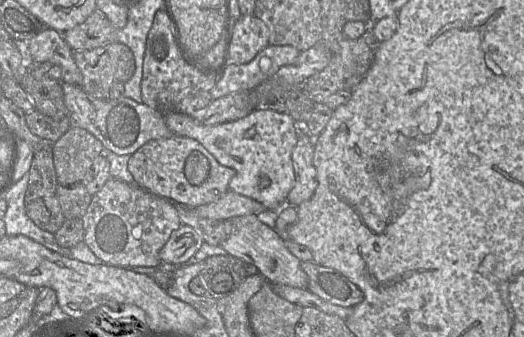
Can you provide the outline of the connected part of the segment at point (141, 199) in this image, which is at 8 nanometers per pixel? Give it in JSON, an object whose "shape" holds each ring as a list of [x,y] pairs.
{"shape":[[[109,178],[103,187],[93,195],[84,214],[84,243],[103,262],[117,267],[157,267],[160,265],[159,252],[170,235],[181,226],[176,203],[156,196],[134,184]]]}

